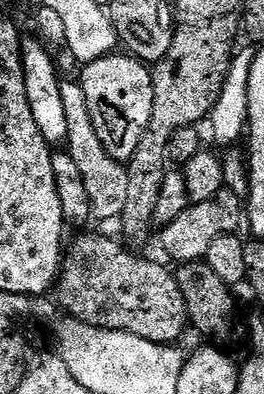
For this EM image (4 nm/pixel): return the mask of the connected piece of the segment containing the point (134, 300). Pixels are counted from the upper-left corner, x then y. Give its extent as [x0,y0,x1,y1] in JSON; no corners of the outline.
[57,234,189,344]

